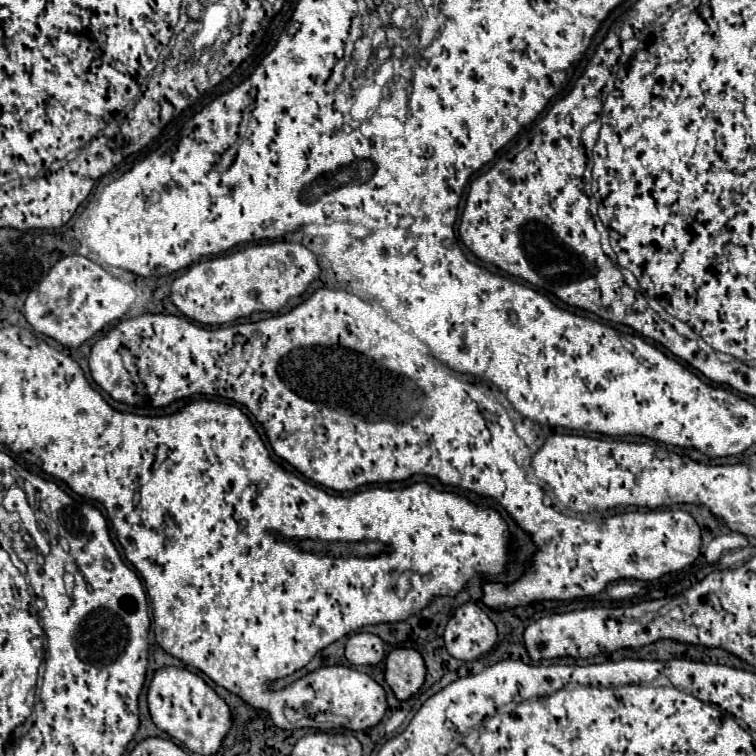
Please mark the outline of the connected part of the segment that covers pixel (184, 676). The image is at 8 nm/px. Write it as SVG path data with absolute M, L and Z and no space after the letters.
M164 667L156 671L148 689L148 709L158 729L166 731L192 753L200 755L214 755L232 725L228 705L214 693L214 689L206 685L200 675L178 667Z

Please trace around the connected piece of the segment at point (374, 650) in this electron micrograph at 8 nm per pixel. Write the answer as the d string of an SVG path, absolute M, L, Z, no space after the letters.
M354 633L346 643L346 659L354 665L376 665L384 659L384 641L372 633Z

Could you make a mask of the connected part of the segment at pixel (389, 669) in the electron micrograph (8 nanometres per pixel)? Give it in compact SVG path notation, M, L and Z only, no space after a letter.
M398 647L386 655L384 679L398 701L410 699L426 679L426 663L416 649Z

